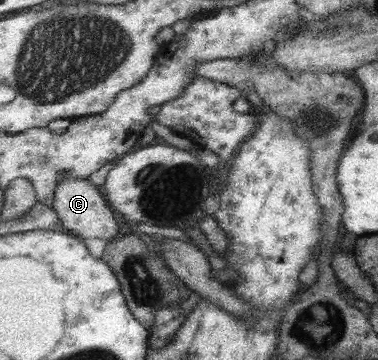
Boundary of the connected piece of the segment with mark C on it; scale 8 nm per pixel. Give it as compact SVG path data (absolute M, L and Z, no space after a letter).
M63 173L59 177L59 186L54 192L52 208L59 216L60 227L72 231L73 235L78 235L80 238L103 239L109 244L113 242L113 237L119 233L119 225L117 225L113 211L107 207L101 193L97 191L97 187L93 187L93 183L89 179L81 179L81 177L73 179L73 177L69 177L69 173Z

